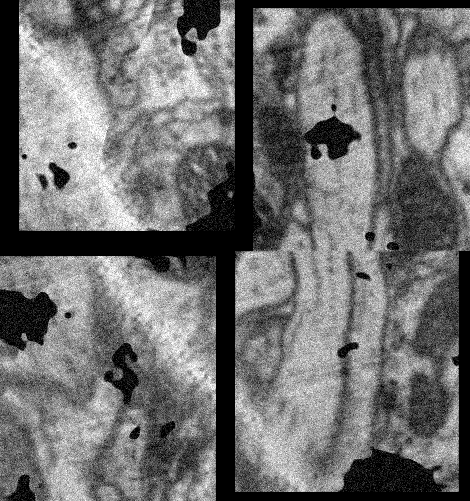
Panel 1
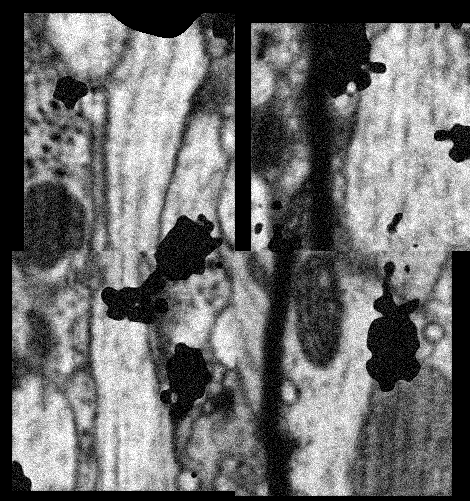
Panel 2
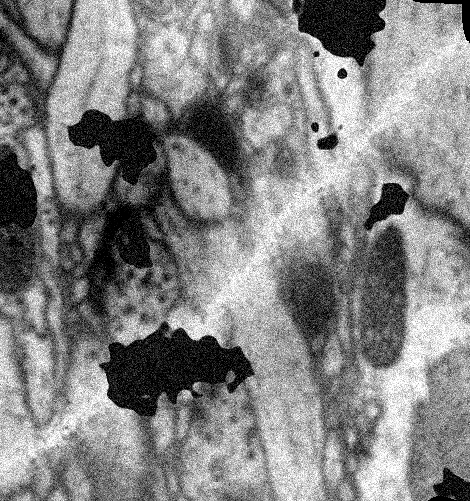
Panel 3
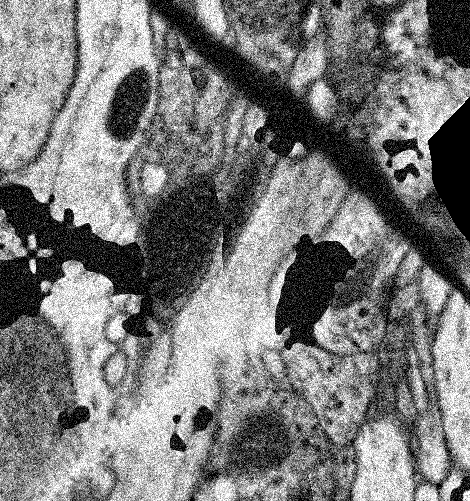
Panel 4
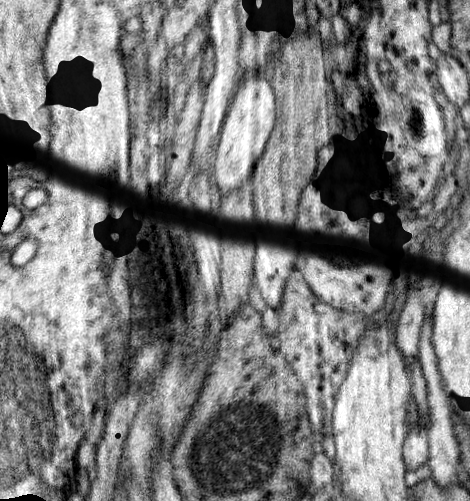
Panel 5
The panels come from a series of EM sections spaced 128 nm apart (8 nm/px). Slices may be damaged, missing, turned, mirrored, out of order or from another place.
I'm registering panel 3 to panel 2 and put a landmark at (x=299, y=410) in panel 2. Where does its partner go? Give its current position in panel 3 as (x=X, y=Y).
(x=363, y=412)

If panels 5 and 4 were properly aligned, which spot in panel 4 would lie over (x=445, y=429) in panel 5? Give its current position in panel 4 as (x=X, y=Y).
(x=459, y=467)

